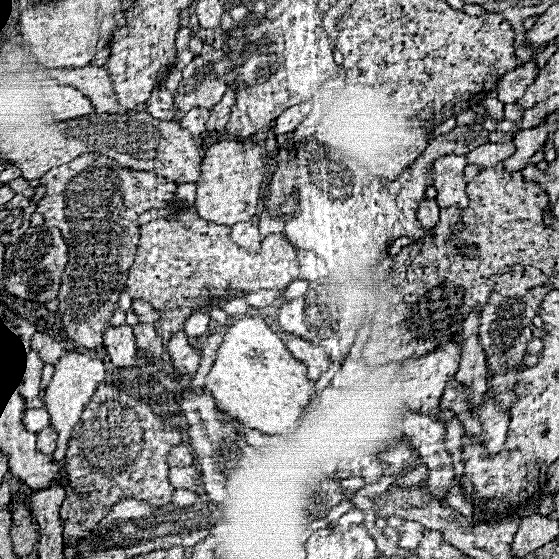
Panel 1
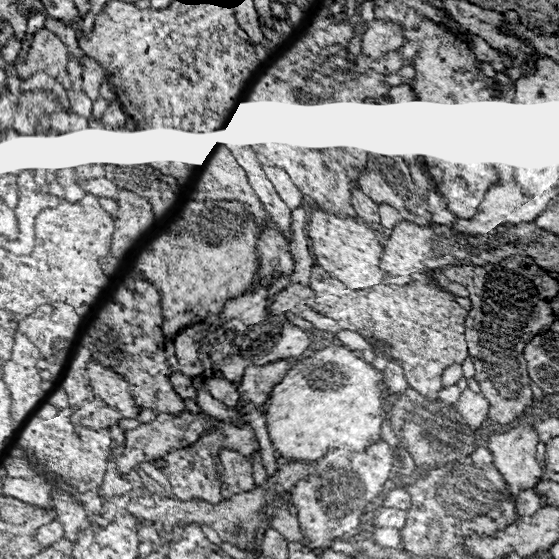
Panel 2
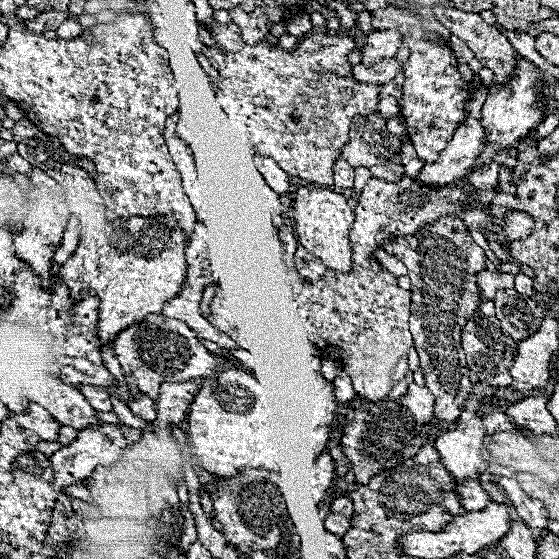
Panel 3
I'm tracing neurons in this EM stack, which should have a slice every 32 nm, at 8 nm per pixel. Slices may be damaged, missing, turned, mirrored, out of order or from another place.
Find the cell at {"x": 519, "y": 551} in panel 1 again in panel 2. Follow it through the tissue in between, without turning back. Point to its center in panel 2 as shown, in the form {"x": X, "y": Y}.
{"x": 35, "y": 491}

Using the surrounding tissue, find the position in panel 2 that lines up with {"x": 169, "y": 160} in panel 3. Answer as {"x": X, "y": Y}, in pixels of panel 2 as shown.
{"x": 228, "y": 155}

